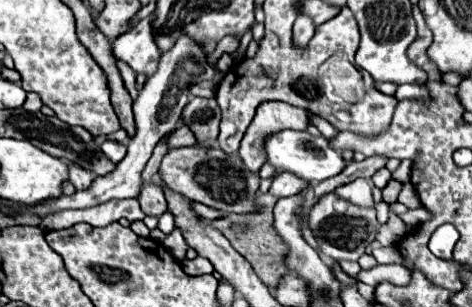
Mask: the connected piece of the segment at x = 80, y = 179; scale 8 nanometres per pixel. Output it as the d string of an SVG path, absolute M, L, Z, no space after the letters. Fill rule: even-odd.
M68 163L68 167L70 167L70 183L72 183L78 191L90 187L90 183L94 181L94 173L90 173L90 171L74 165L74 163Z

